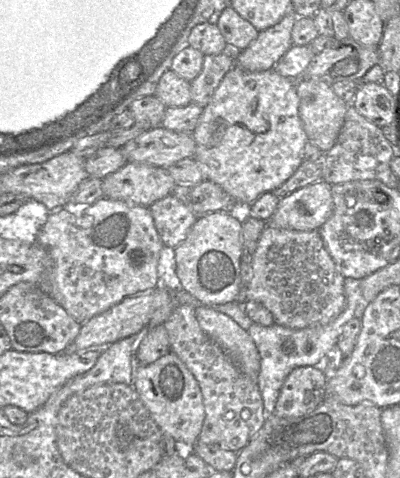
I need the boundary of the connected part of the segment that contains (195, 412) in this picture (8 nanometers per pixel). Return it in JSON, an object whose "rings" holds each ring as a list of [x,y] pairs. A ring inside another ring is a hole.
{"rings":[[[170,351],[146,366],[137,366],[135,355],[133,387],[162,435],[170,435],[185,450],[189,450],[197,442],[205,419],[203,396],[195,377],[177,355]]]}

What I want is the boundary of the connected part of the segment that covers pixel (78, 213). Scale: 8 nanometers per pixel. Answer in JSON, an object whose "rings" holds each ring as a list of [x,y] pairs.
{"rings":[[[101,198],[93,204],[61,207],[53,212],[39,230],[37,242],[49,254],[48,294],[78,323],[83,324],[124,298],[139,296],[158,284],[158,261],[163,243],[149,207],[123,200]]]}

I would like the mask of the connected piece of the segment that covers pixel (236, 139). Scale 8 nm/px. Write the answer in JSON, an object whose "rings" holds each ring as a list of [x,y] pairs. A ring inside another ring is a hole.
{"rings":[[[234,65],[223,77],[209,103],[203,108],[202,114],[192,131],[196,143],[194,159],[201,164],[201,171],[205,181],[219,185],[241,207],[249,207],[256,199],[266,192],[272,192],[289,179],[303,162],[304,146],[308,142],[303,129],[299,112],[299,98],[296,92],[295,81],[277,73],[273,68],[265,71],[250,72]]]}

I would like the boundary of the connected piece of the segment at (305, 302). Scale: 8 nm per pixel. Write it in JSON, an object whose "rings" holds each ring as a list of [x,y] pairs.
{"rings":[[[274,228],[263,229],[252,262],[253,277],[246,290],[246,300],[256,301],[273,315],[274,323],[291,329],[325,325],[335,320],[344,310],[345,277],[326,250],[318,230],[297,231]]]}

